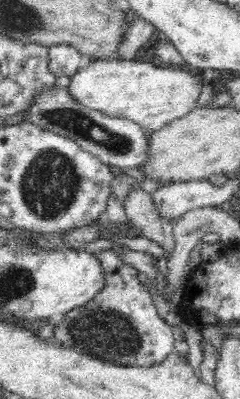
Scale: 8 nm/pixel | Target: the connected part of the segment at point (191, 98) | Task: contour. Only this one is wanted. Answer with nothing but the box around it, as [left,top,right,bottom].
[69,57,206,135]

